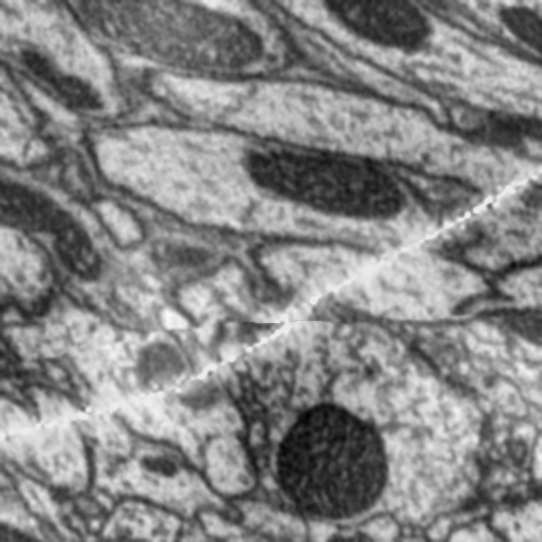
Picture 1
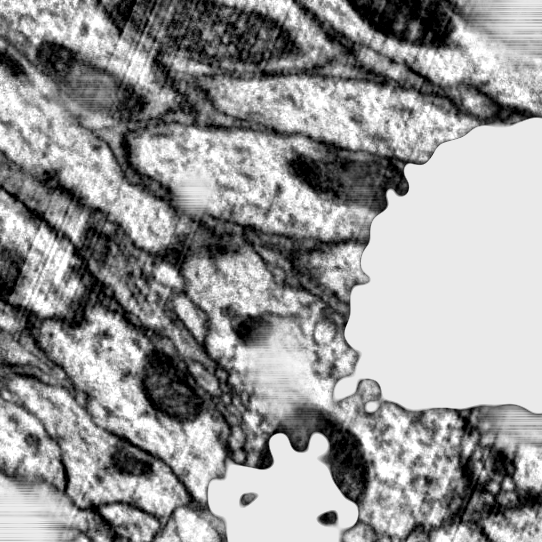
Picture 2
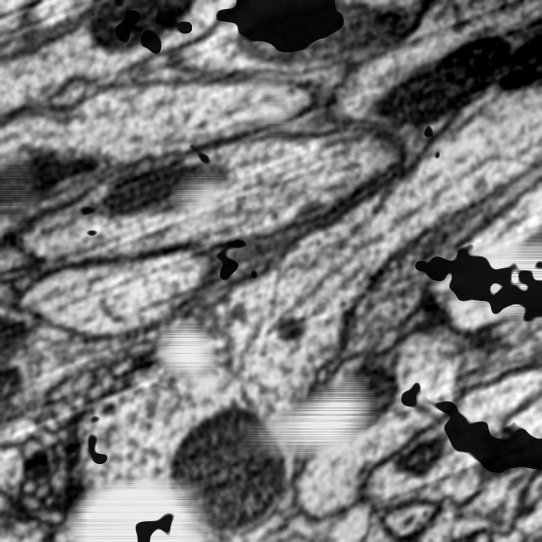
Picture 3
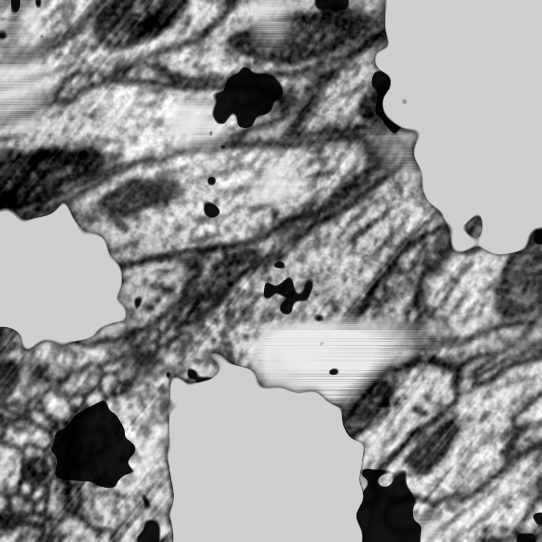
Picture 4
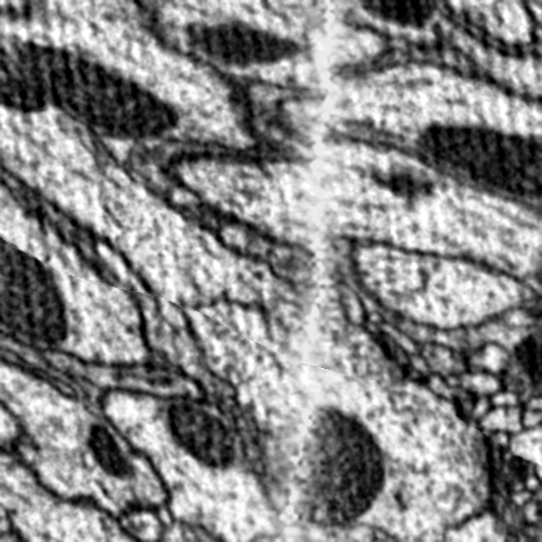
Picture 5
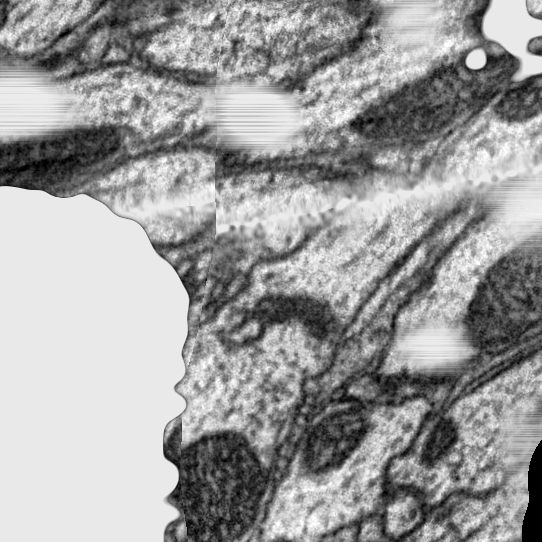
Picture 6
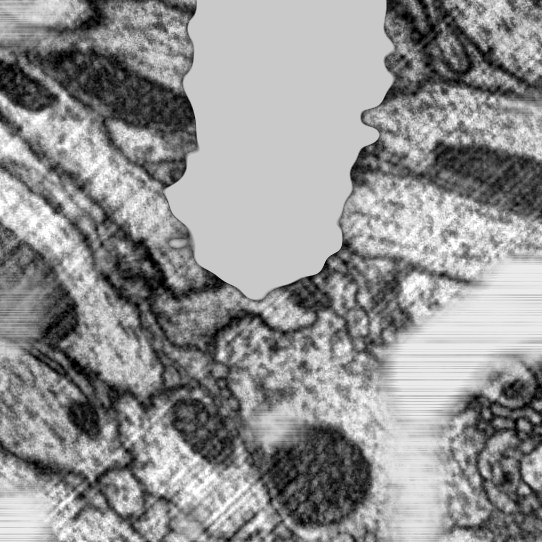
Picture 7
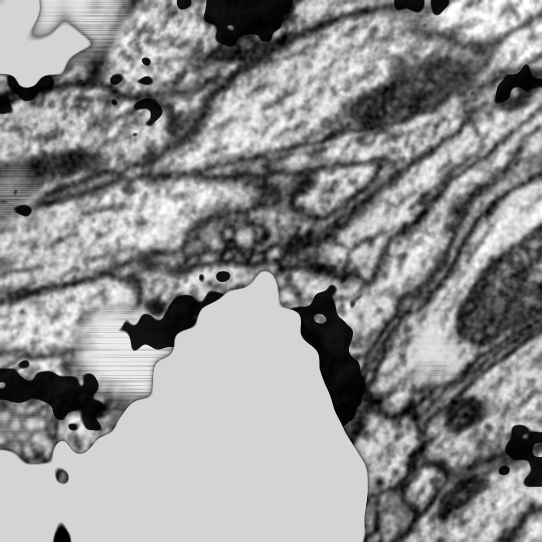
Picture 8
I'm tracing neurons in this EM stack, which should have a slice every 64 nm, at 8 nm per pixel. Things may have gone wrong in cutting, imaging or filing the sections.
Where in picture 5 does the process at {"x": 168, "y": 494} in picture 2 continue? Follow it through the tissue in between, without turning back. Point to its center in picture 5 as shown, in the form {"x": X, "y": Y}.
{"x": 58, "y": 430}

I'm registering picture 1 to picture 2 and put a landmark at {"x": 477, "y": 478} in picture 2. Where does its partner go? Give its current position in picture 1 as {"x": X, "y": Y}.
{"x": 497, "y": 473}

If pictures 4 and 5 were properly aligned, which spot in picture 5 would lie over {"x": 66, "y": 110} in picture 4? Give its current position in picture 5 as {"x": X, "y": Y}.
{"x": 465, "y": 93}

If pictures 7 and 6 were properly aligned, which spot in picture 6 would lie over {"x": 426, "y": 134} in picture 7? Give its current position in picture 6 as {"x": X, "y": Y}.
{"x": 126, "y": 119}

